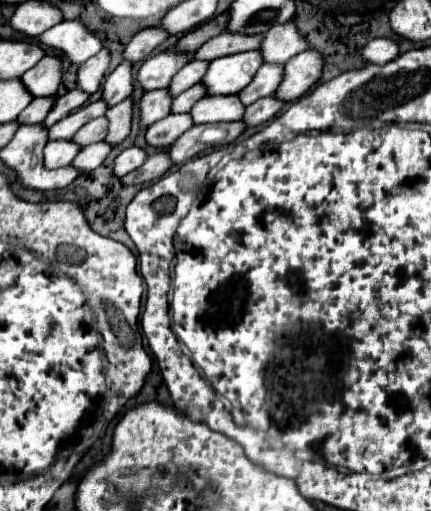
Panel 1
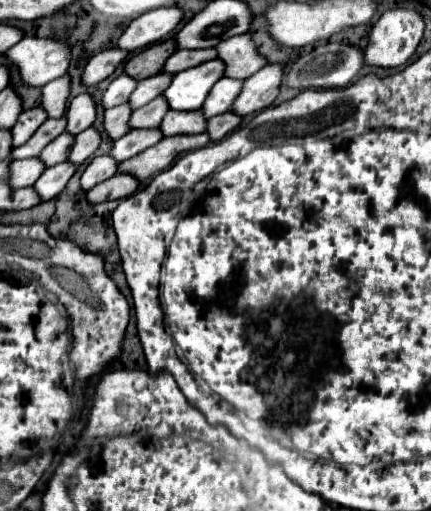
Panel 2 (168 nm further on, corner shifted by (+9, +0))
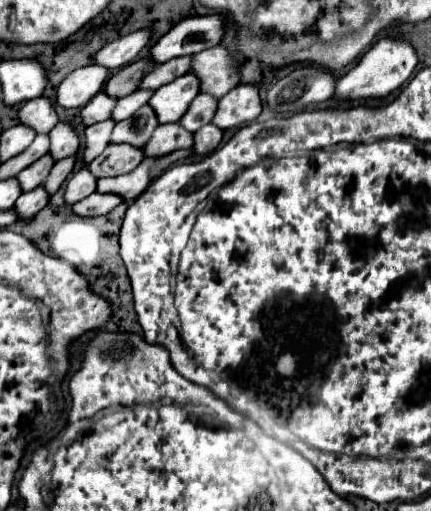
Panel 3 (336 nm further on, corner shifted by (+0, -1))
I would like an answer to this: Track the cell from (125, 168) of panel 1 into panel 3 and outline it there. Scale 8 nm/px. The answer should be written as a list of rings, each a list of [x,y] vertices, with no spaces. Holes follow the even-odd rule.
[[[81,169],[77,173],[73,173],[67,179],[67,193],[65,193],[65,201],[67,203],[77,203],[81,199],[85,199],[87,195],[91,195],[97,189],[97,177],[89,171],[89,169]]]

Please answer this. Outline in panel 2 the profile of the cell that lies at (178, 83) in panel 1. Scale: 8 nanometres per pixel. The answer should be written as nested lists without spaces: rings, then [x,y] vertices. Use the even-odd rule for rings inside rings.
[[[156,74],[146,80],[140,80],[138,86],[134,88],[134,94],[130,94],[130,98],[128,98],[130,108],[136,110],[136,108],[148,104],[156,96],[160,96],[170,86],[170,82],[172,82],[172,74]]]

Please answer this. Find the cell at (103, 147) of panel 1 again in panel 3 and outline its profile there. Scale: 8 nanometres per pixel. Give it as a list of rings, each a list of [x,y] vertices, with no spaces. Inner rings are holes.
[[[39,185],[39,187],[35,187],[33,191],[23,193],[23,195],[19,197],[19,201],[15,203],[15,209],[19,211],[19,217],[21,217],[23,221],[27,221],[27,219],[31,219],[37,211],[41,211],[41,209],[49,203],[49,199],[51,199],[51,195],[43,189],[43,185]]]

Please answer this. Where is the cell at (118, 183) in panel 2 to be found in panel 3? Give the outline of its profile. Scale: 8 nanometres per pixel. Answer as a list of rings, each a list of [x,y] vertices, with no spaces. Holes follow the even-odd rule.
[[[91,193],[89,197],[81,199],[79,203],[73,205],[73,213],[81,217],[95,217],[95,215],[107,215],[113,207],[123,203],[121,195],[111,195],[111,193]]]

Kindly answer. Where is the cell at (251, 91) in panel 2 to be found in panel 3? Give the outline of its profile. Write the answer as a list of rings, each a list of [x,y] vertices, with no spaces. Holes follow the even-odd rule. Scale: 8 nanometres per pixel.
[[[243,83],[219,99],[219,109],[215,113],[213,123],[221,129],[239,127],[243,123],[255,121],[261,109],[263,103],[259,95],[259,87],[255,83]]]

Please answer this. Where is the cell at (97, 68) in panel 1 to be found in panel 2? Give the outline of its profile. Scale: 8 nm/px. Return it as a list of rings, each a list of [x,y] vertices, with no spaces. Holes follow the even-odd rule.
[[[66,74],[42,88],[40,106],[48,112],[48,118],[62,118],[64,116],[68,94],[70,94],[70,78]]]

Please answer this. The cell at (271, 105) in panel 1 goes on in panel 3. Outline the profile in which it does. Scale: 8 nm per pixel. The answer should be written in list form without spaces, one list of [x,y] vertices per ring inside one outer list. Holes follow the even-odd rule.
[[[213,123],[201,127],[199,131],[195,131],[195,143],[193,143],[195,153],[199,153],[199,155],[213,153],[219,147],[221,139],[223,139],[223,129],[215,127]]]

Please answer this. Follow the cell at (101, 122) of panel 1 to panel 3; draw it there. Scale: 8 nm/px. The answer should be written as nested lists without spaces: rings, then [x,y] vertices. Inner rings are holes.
[[[43,155],[43,159],[37,159],[31,167],[23,169],[23,171],[17,175],[17,179],[19,179],[19,183],[21,183],[21,189],[23,189],[23,191],[31,191],[31,189],[35,189],[37,185],[41,185],[41,183],[47,179],[47,175],[49,175],[49,171],[53,169],[53,165],[55,165],[55,159],[53,159],[51,155]]]

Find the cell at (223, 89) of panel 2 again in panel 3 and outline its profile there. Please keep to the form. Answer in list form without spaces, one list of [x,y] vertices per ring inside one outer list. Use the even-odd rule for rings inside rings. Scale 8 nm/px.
[[[201,93],[199,97],[193,99],[191,107],[187,109],[187,113],[183,115],[183,119],[179,121],[187,131],[195,133],[199,127],[207,125],[213,121],[215,111],[217,111],[217,97],[209,95],[209,93]]]

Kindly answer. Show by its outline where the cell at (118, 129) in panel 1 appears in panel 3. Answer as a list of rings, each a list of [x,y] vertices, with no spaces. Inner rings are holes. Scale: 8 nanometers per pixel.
[[[75,155],[65,157],[65,159],[59,159],[59,161],[55,163],[55,167],[51,169],[47,181],[45,181],[47,193],[55,193],[55,191],[63,185],[63,181],[71,175],[71,171],[75,169],[75,165],[77,165],[77,157],[75,157]]]

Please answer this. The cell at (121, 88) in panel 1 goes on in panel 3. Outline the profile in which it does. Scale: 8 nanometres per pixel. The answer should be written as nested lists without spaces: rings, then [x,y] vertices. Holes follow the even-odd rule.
[[[61,121],[49,131],[49,135],[51,135],[51,151],[49,153],[55,159],[75,155],[79,151],[79,147],[81,147],[81,139],[79,139],[79,133],[77,133],[73,123]]]

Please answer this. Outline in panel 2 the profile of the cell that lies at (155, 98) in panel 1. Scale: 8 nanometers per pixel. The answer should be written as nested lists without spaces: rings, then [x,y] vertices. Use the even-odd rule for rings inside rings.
[[[122,104],[122,106],[106,110],[104,112],[104,134],[110,140],[118,140],[126,132],[130,132],[130,126],[128,126],[130,114],[132,114],[132,110],[130,110],[128,104]]]

